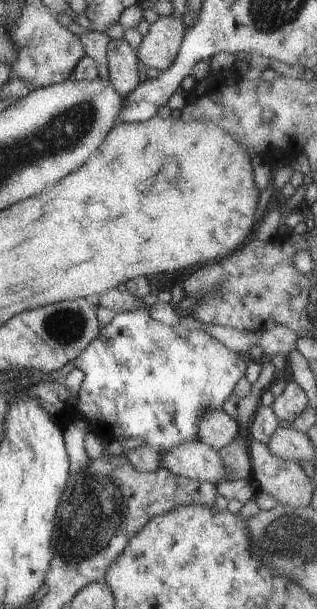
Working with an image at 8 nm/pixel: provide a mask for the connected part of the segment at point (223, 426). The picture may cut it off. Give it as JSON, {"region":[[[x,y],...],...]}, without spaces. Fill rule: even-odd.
{"region":[[[210,409],[198,423],[198,437],[220,451],[234,440],[238,429],[239,423],[224,409]]]}

